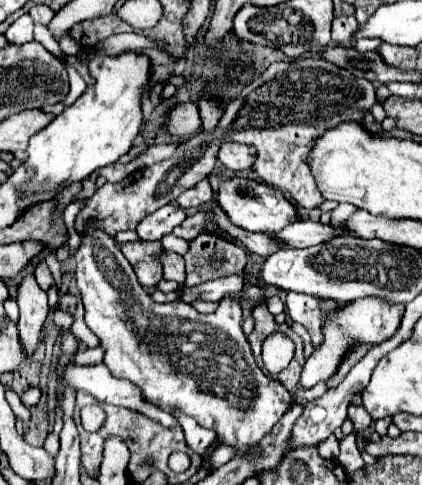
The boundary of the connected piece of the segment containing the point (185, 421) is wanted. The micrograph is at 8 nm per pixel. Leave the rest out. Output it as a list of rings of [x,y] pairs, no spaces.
[[[173,409],[171,415],[173,415],[173,417],[179,417],[177,421],[179,421],[179,425],[181,425],[183,431],[185,431],[187,445],[189,445],[195,453],[203,455],[205,449],[211,445],[211,441],[217,437],[217,435],[213,433],[213,429],[205,429],[205,427],[197,425],[197,421],[193,421],[193,417],[181,413],[179,409]]]

